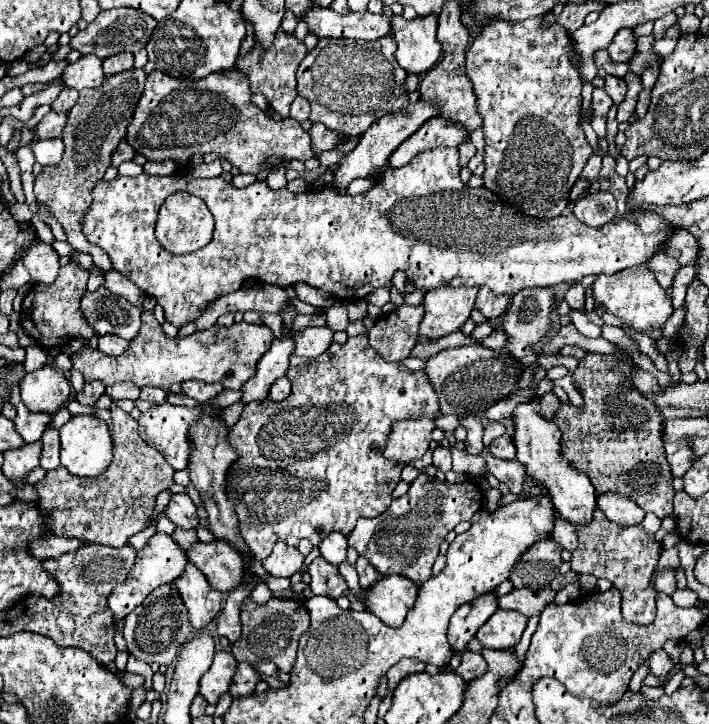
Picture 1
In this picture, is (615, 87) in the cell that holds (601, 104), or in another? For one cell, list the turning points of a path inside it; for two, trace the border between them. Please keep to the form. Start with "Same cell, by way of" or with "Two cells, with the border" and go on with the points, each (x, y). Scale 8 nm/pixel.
Two cells, with the border (604, 88), (605, 92), (607, 92), (607, 94), (613, 99), (614, 104)

